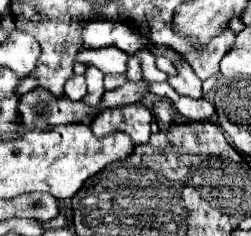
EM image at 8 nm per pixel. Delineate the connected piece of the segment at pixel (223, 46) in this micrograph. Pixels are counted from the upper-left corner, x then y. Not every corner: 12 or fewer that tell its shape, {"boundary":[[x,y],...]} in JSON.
{"boundary":[[228,28],[206,50],[188,42],[184,54],[200,80],[218,72],[218,64],[232,50],[234,32]]}

